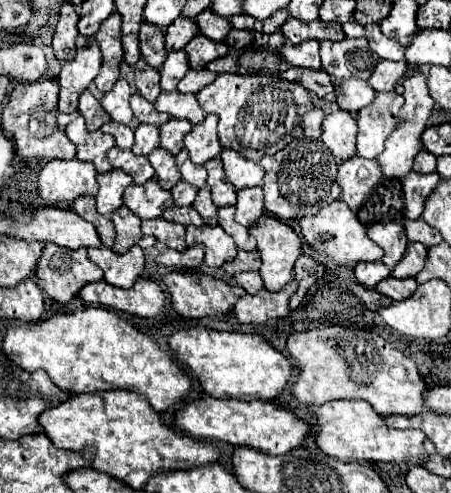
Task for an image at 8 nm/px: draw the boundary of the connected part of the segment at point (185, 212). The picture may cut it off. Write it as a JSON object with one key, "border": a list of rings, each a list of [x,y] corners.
{"border":[[[173,205],[171,209],[163,211],[163,217],[181,225],[203,225],[203,219],[199,217],[199,213],[193,207],[177,207]]]}

